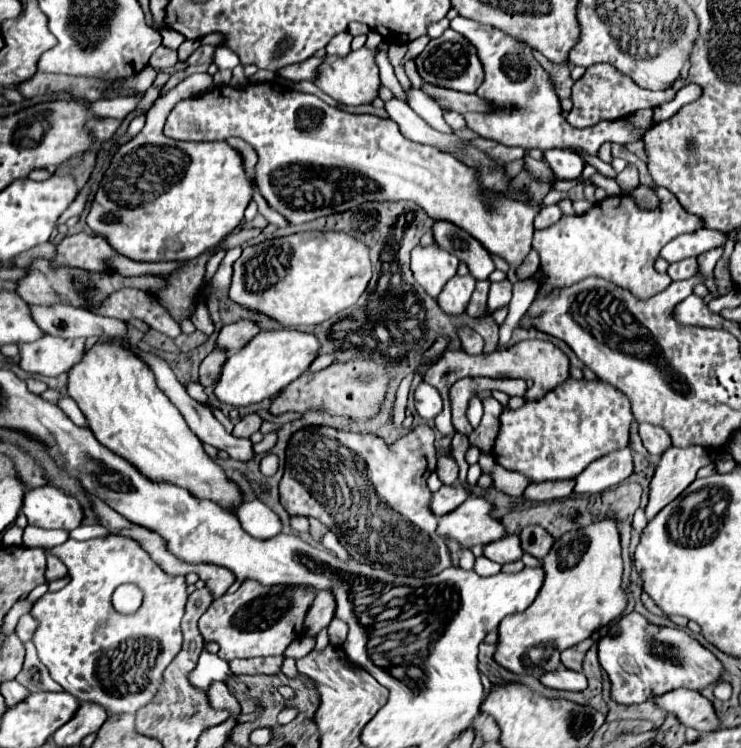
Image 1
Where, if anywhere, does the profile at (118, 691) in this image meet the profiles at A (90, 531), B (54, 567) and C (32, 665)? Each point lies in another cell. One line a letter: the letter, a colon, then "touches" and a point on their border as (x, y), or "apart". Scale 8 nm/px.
A: touches (88, 539)
B: touches (60, 560)
C: touches (45, 666)

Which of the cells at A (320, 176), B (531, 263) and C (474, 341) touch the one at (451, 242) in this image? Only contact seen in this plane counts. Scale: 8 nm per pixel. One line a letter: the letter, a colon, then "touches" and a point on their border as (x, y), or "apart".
A: touches (467, 233)
B: apart
C: apart

